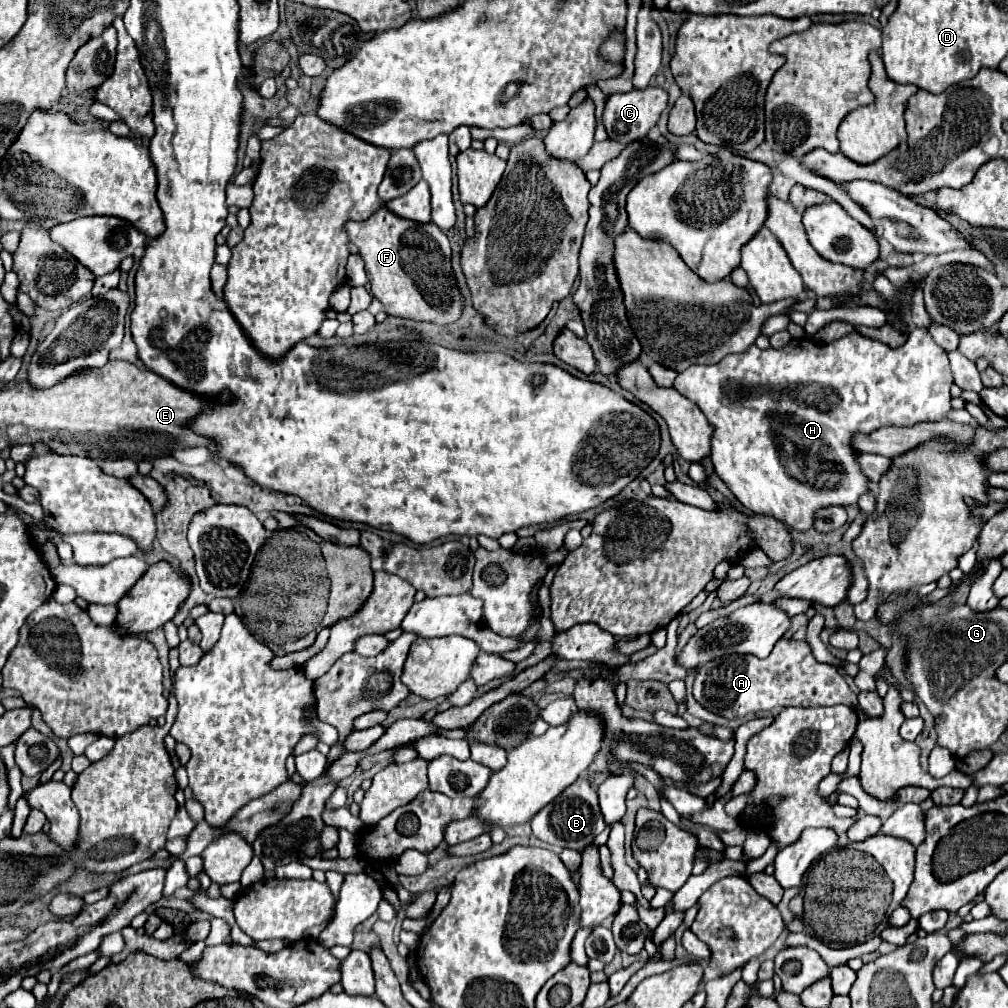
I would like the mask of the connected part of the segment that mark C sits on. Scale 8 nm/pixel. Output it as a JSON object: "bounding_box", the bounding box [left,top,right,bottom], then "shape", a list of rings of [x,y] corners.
{"bounding_box":[604,87,668,145],"shape":[[[646,87],[644,91],[632,89],[628,93],[616,93],[606,99],[604,107],[604,125],[610,139],[620,141],[622,145],[628,145],[636,139],[646,137],[646,133],[658,123],[662,111],[668,107],[668,93],[660,87]]]}

